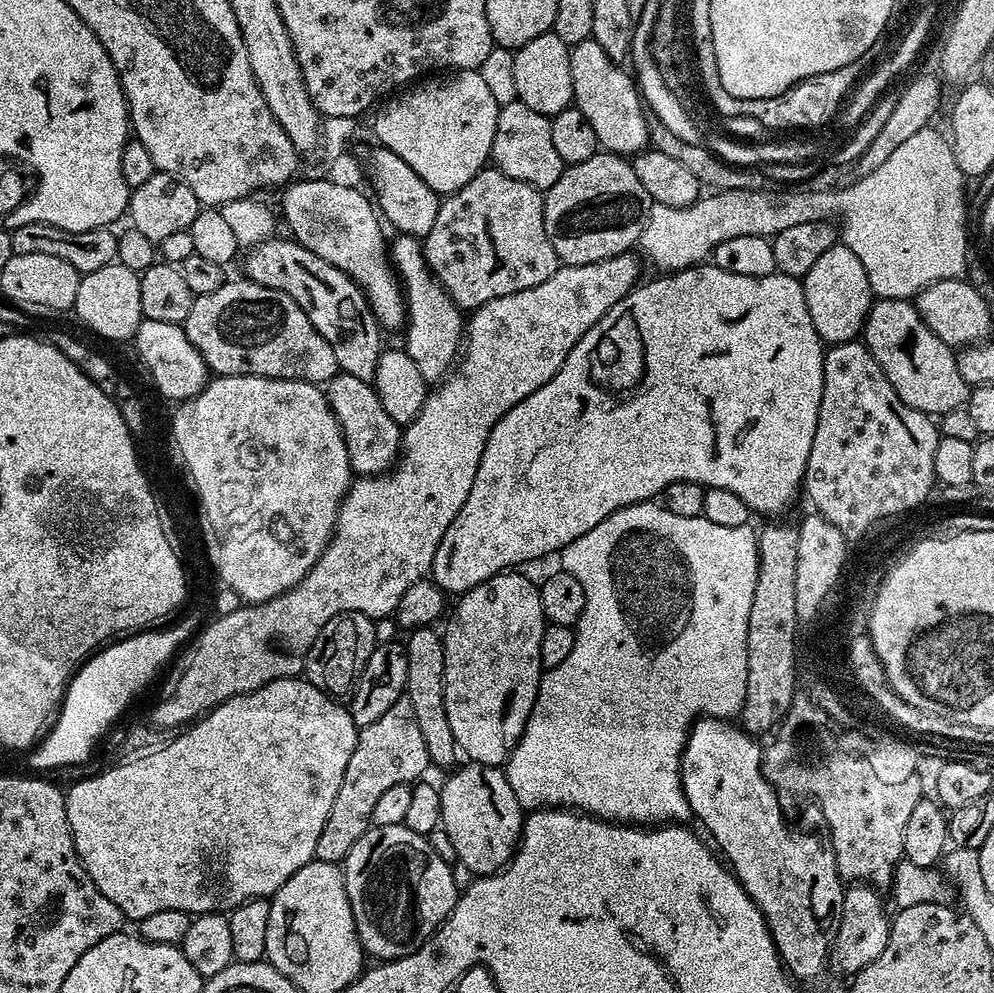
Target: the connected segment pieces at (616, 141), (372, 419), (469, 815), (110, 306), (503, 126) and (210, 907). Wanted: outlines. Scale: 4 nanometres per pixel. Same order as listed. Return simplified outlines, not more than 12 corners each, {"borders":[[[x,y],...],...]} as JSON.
{"borders":[[[594,39],[570,48],[574,107],[605,152],[649,147],[637,81]],[[340,372],[328,405],[353,473],[398,459],[402,428],[367,380]],[[462,764],[440,827],[459,863],[490,876],[512,859],[526,812],[503,767]],[[118,262],[81,275],[74,315],[108,340],[142,319],[137,272]],[[503,105],[491,163],[547,190],[565,163],[549,117]],[[272,680],[67,789],[139,922],[314,859],[358,729]]]}

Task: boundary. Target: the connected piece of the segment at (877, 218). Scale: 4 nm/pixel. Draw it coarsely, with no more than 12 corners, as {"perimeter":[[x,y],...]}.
{"perimeter":[[929,126],[837,192],[653,204],[638,248],[671,274],[726,238],[838,225],[873,297],[969,269],[949,137]]}

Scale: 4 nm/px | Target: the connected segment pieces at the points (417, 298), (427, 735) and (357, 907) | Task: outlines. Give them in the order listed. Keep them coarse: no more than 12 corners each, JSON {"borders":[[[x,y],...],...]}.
{"borders":[[[403,234],[390,259],[404,290],[402,344],[439,382],[466,335],[460,305]],[[407,633],[406,686],[429,761],[451,769],[444,641]],[[404,823],[342,867],[360,945],[421,946],[458,899],[453,865]]]}

